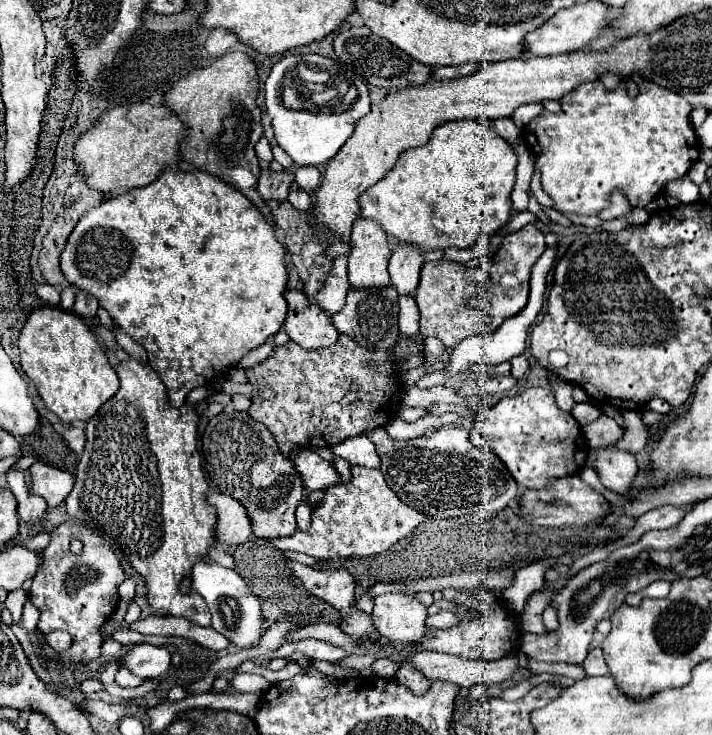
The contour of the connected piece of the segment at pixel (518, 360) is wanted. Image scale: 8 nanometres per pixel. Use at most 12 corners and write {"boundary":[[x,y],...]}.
{"boundary":[[515,356],[511,362],[511,376],[523,378],[529,368],[525,356]]}

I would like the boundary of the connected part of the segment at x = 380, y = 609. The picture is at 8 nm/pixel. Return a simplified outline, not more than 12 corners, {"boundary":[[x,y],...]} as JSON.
{"boundary":[[407,592],[377,596],[371,618],[389,642],[421,642],[427,606]]}

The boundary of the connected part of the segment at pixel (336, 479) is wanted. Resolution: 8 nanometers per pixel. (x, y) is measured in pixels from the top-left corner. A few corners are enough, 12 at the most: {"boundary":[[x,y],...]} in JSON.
{"boundary":[[309,448],[301,450],[295,466],[307,492],[341,484],[333,464]]}

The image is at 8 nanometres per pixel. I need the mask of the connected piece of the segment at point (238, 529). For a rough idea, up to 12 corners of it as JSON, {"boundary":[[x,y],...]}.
{"boundary":[[209,494],[217,508],[215,536],[221,544],[253,538],[251,518],[241,502]]}

